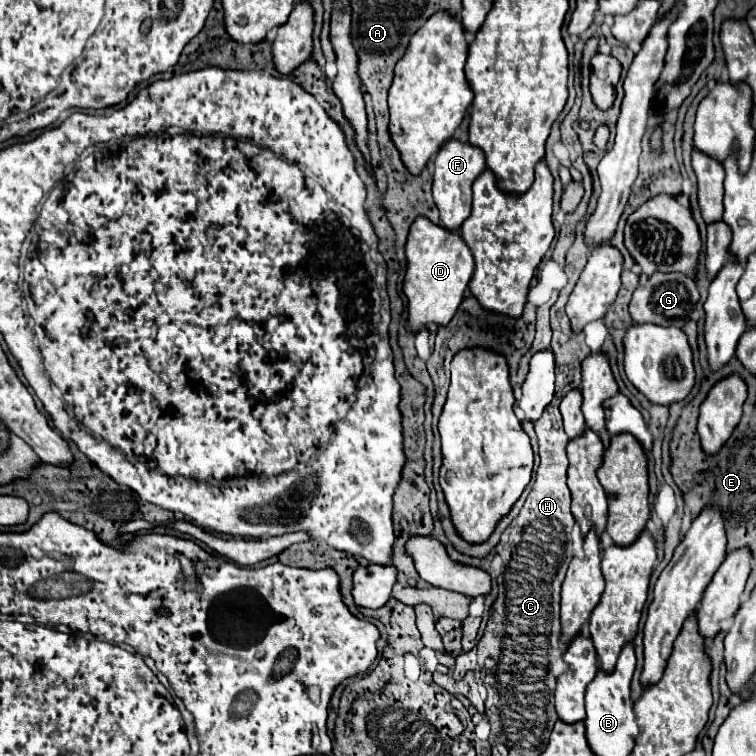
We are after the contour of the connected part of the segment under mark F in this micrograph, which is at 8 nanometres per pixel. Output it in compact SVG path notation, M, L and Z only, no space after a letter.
M451 139L441 147L441 151L435 157L433 173L433 201L439 209L441 227L447 227L447 231L459 231L463 221L471 215L471 185L483 171L485 155L477 147L461 143L457 139Z

